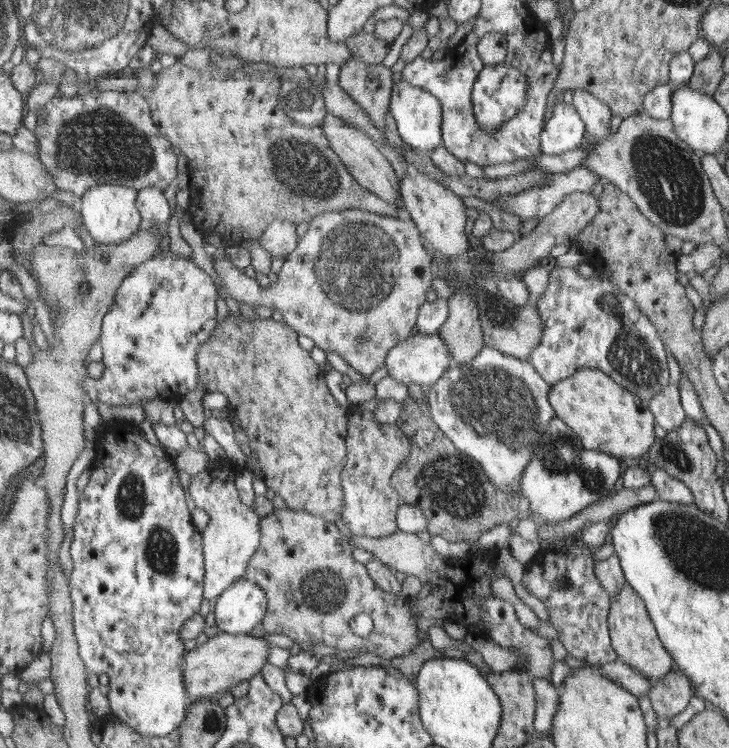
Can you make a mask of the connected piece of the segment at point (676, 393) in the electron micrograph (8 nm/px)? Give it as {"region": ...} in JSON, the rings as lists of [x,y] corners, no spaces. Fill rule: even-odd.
{"region":[[[676,384],[666,386],[658,396],[650,400],[649,405],[654,411],[657,424],[667,432],[681,426],[687,419],[680,387]]]}

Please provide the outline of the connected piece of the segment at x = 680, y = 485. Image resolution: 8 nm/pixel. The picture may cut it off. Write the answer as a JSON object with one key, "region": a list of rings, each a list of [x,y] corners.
{"region":[[[649,459],[647,469],[652,474],[657,498],[664,501],[687,503],[688,505],[695,503],[694,494],[682,480],[671,476],[665,469],[662,469],[653,461],[649,461]]]}

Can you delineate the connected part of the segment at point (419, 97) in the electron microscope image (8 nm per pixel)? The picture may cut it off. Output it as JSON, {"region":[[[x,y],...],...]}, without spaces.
{"region":[[[404,77],[391,87],[392,95],[390,100],[390,112],[395,118],[399,134],[409,148],[421,149],[430,153],[444,144],[442,126],[444,121],[444,110],[442,102],[429,91],[419,86],[413,86]]]}

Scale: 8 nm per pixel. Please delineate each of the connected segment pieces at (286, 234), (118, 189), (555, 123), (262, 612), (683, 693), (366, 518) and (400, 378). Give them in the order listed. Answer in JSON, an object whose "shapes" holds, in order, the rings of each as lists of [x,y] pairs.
{"shapes":[[[[275,220],[259,239],[273,258],[286,259],[297,247],[297,228],[287,220]]],[[[103,184],[91,188],[81,199],[79,211],[83,214],[84,226],[97,243],[114,245],[137,235],[146,225],[142,220],[137,198],[139,191],[129,186]]],[[[559,99],[540,138],[542,153],[561,155],[577,150],[588,141],[585,121],[576,106],[566,105]]],[[[247,578],[235,582],[212,603],[215,624],[233,635],[249,635],[263,624],[269,606],[266,590]]],[[[671,672],[651,684],[649,702],[662,724],[683,713],[695,696],[693,683],[683,672]]],[[[352,404],[348,412],[349,460],[342,474],[342,485],[346,492],[343,522],[353,535],[386,537],[399,531],[397,517],[403,501],[392,485],[392,477],[410,455],[412,442],[396,423],[380,424],[374,416],[374,411]]],[[[418,332],[390,350],[385,368],[392,382],[402,382],[407,386],[414,382],[423,389],[429,389],[454,366],[452,360],[454,356],[440,333],[426,335]]]]}

